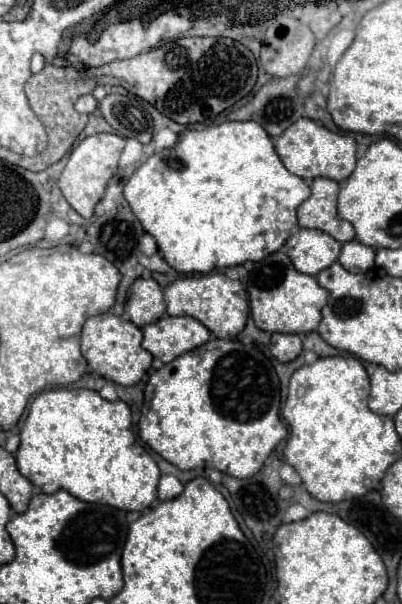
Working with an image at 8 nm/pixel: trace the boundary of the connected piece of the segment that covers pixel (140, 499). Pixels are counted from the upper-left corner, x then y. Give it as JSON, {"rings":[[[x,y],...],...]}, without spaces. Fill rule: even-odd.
{"rings":[[[86,388],[44,390],[32,400],[20,438],[20,450],[16,452],[18,470],[46,494],[64,488],[84,502],[140,512],[158,496],[158,464],[136,442],[132,414],[122,400],[110,402],[96,390]],[[104,464],[108,466],[106,472],[102,470]]]}

